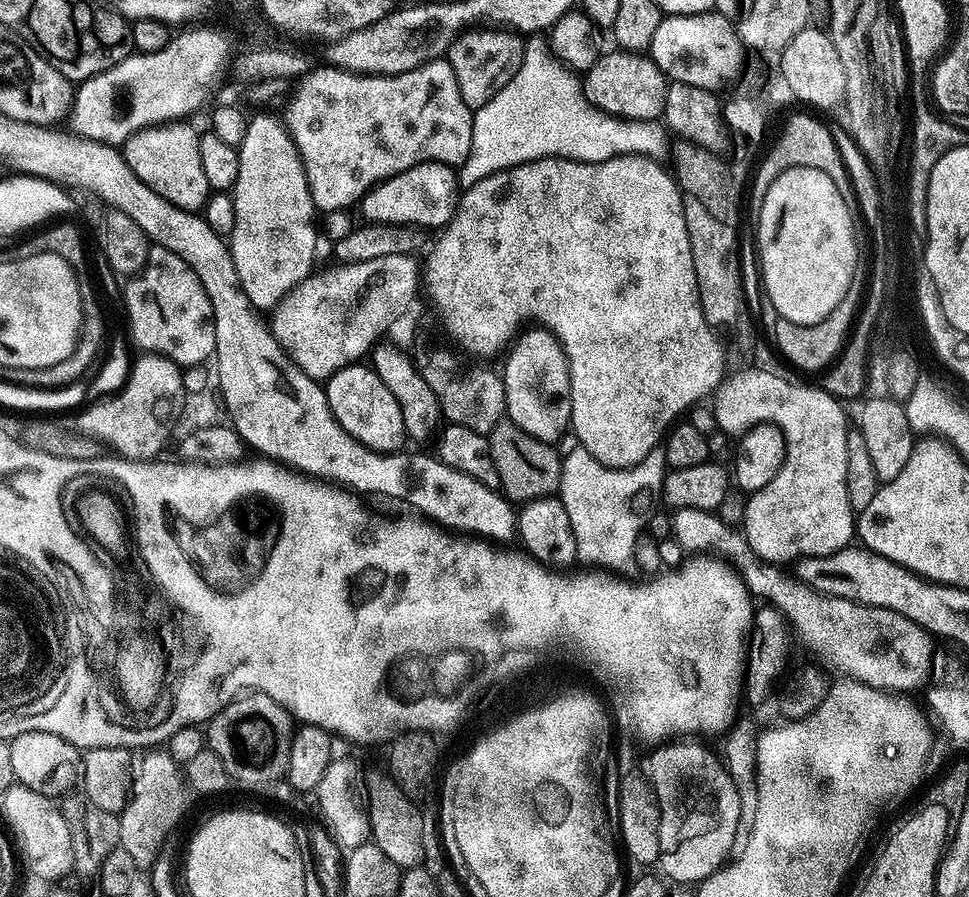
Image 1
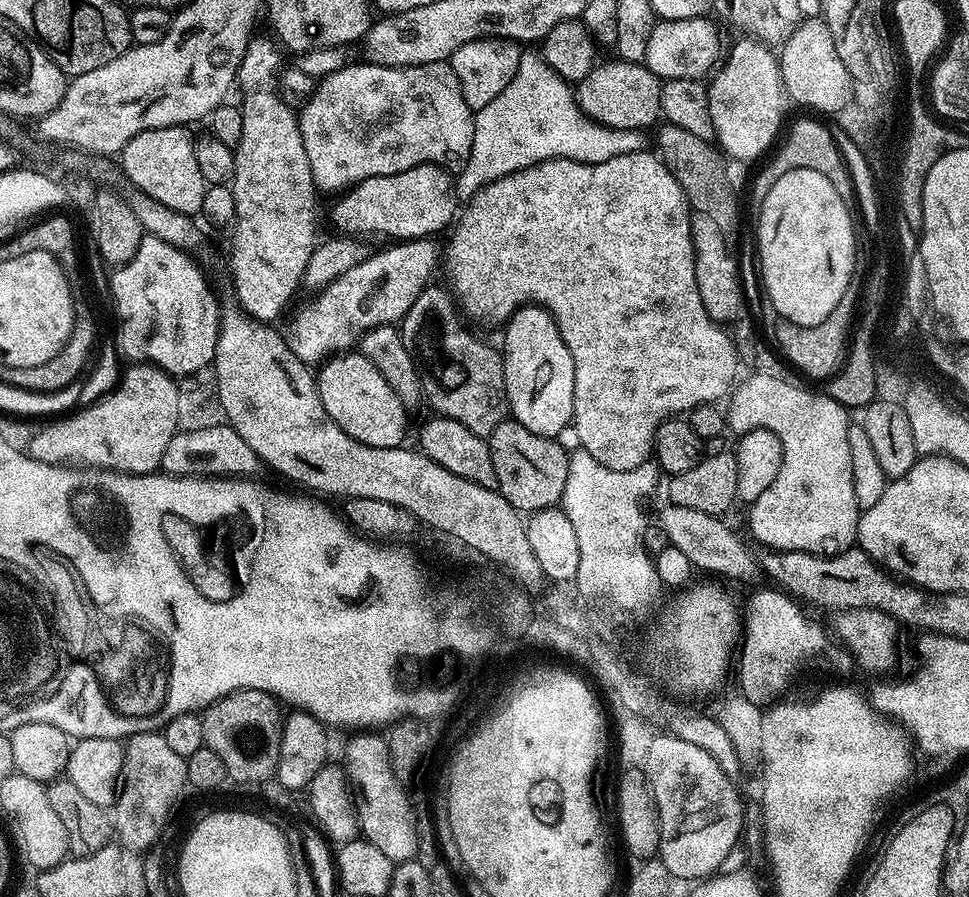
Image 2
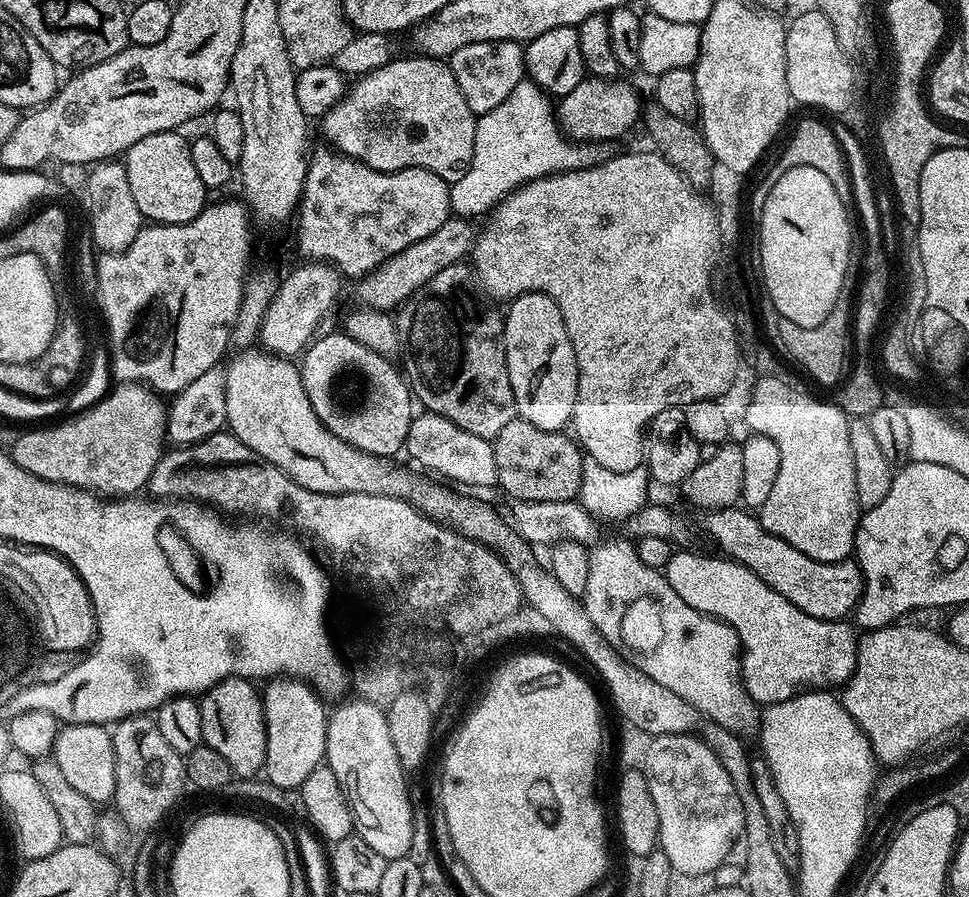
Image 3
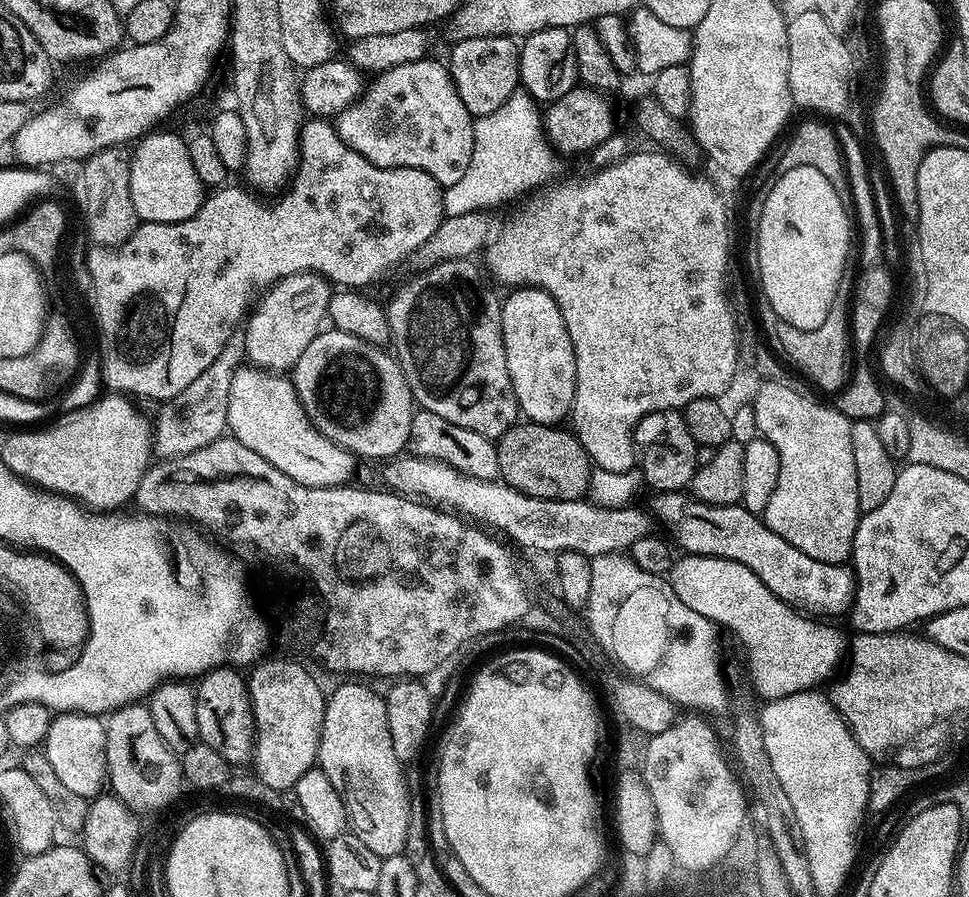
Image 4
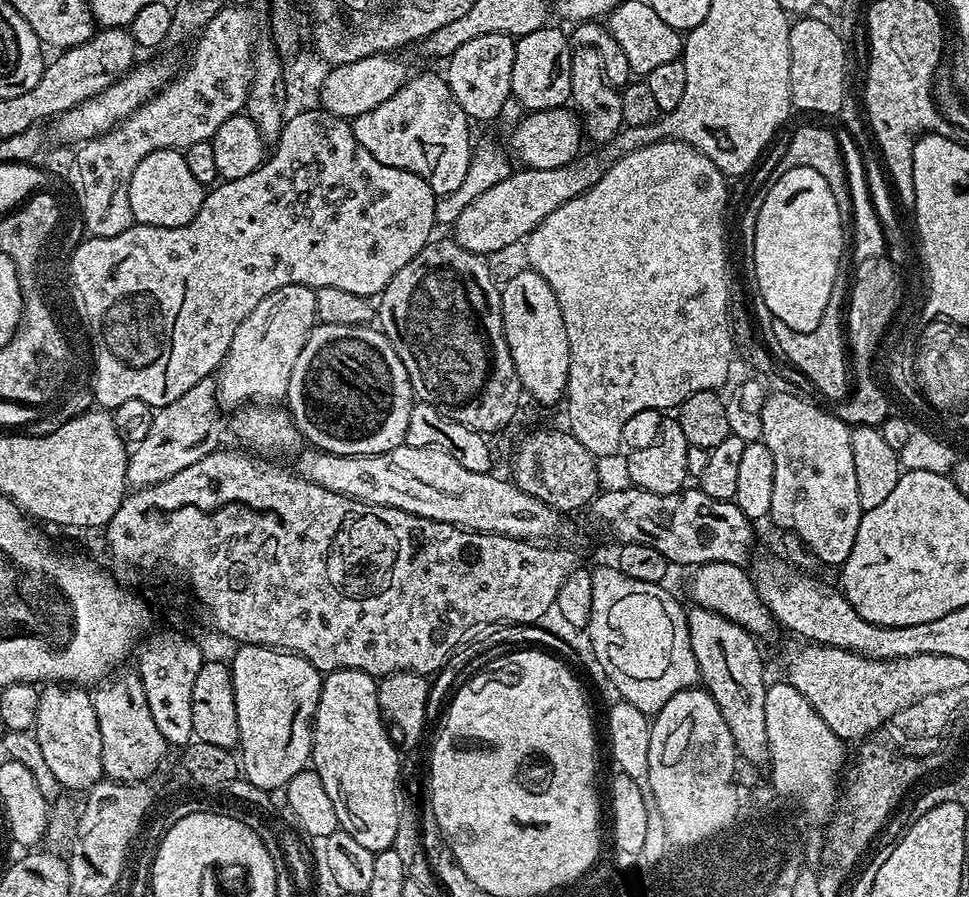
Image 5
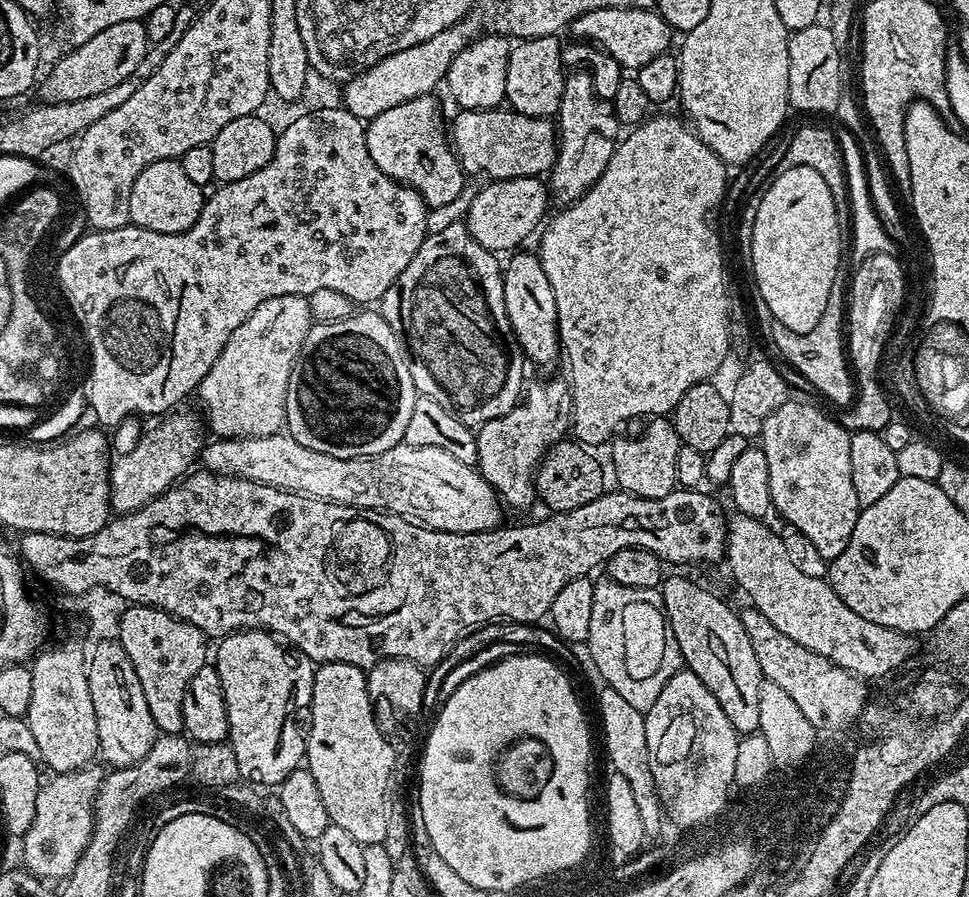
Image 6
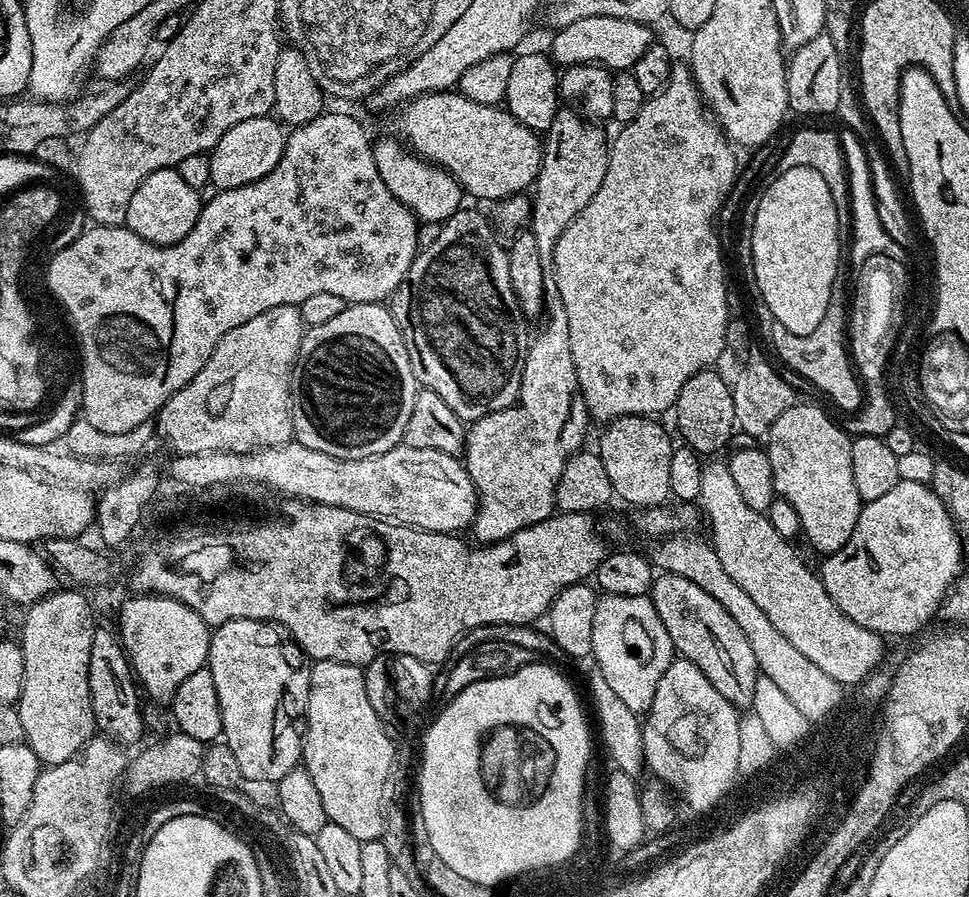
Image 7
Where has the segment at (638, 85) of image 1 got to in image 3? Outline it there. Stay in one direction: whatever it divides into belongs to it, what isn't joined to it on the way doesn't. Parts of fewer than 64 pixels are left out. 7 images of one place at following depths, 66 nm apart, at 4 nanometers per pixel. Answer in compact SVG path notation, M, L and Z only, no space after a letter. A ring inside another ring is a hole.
M588 76L581 80L570 94L559 97L558 119L560 127L569 140L577 142L605 142L624 136L632 127L637 127L642 116L642 99L624 81L624 78L614 80L599 80L596 76Z

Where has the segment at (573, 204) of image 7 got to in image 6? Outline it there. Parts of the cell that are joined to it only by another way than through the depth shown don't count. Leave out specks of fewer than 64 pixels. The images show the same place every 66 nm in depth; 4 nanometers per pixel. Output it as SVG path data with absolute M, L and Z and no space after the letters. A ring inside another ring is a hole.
M587 70L569 71L564 78L562 102L558 113L558 149L550 173L551 199L555 203L557 200L557 205L560 206L581 200L606 170L621 139L620 119L612 109L612 102L600 99L599 94L594 90L592 73Z

